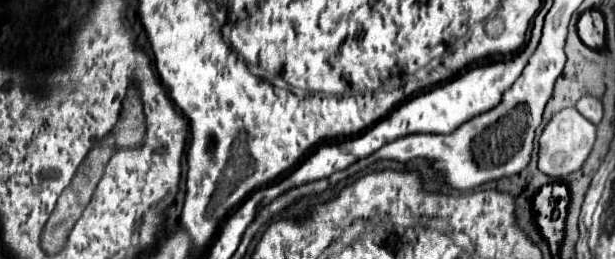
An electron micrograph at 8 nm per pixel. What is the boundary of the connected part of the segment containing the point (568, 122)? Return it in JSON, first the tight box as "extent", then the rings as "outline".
{"extent":[538,108,596,178],"outline":[[[566,108],[566,110],[558,112],[548,122],[548,126],[544,128],[544,132],[540,136],[538,170],[544,172],[546,176],[552,176],[552,178],[562,178],[566,174],[580,170],[592,150],[594,140],[596,140],[596,126],[590,120],[586,120],[576,108]]]}

